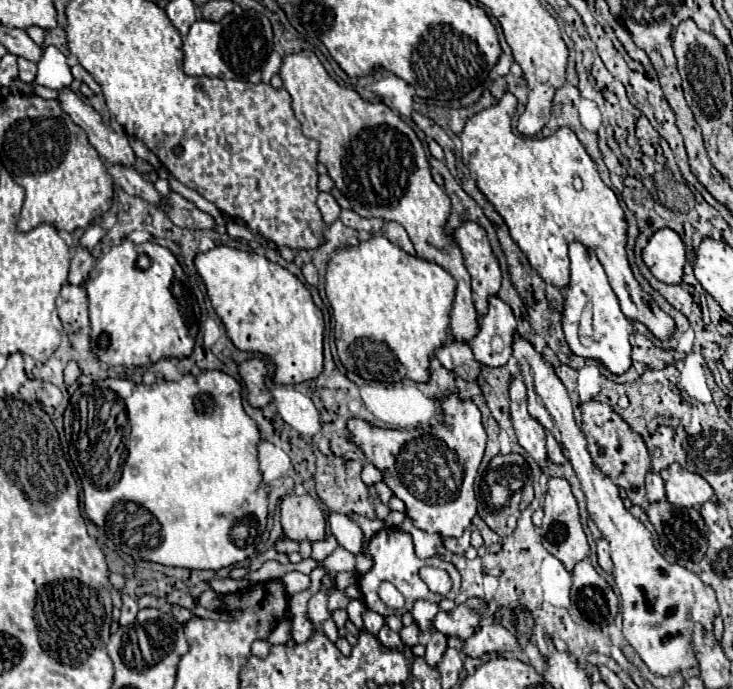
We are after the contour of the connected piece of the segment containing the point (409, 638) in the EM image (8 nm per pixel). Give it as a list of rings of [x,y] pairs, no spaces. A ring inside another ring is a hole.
[[[410,624],[410,626],[404,626],[400,630],[400,638],[402,638],[402,644],[404,646],[416,646],[418,644],[418,626],[416,624]]]

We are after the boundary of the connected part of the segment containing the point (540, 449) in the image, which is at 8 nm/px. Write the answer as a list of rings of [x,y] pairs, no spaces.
[[[516,376],[510,384],[510,414],[516,430],[518,444],[538,462],[544,466],[546,462],[546,428],[532,416],[528,416],[528,396],[524,388],[522,376]]]

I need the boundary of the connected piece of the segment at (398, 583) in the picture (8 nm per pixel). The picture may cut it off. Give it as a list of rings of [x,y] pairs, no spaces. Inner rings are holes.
[[[382,528],[382,530],[368,542],[368,546],[366,546],[366,556],[372,560],[372,568],[370,568],[366,574],[360,574],[360,576],[358,576],[358,588],[360,588],[362,596],[364,596],[366,606],[368,606],[370,610],[382,614],[382,616],[390,616],[390,614],[402,616],[402,614],[406,614],[406,612],[412,610],[412,606],[414,606],[416,600],[428,600],[428,602],[436,602],[436,604],[438,604],[442,598],[454,600],[456,594],[458,594],[458,590],[460,590],[460,574],[458,574],[458,570],[454,568],[454,564],[450,564],[450,562],[446,562],[446,560],[440,560],[440,558],[420,560],[420,558],[414,554],[412,536],[410,536],[408,532],[404,532],[404,530],[398,530],[398,528]],[[422,566],[438,566],[438,568],[448,570],[448,574],[450,574],[450,578],[452,578],[452,588],[450,588],[450,592],[444,594],[444,596],[430,592],[428,586],[426,586],[426,584],[422,582],[422,578],[418,576],[418,570],[420,570]],[[384,580],[390,580],[390,582],[404,594],[406,606],[404,606],[402,610],[392,610],[392,608],[388,608],[388,606],[378,598],[378,586],[380,586],[380,582],[384,582]]]

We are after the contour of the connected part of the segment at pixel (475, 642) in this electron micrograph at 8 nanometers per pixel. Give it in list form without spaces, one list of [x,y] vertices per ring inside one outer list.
[[[482,618],[472,638],[464,642],[464,654],[478,658],[484,652],[510,652],[518,648],[518,638],[504,626],[495,624],[492,618]]]

